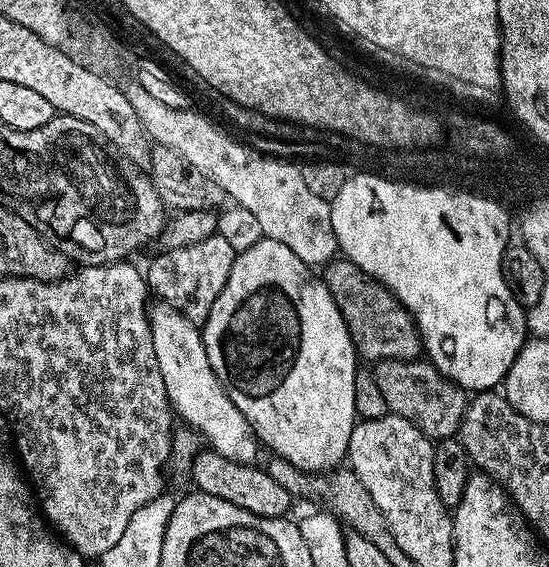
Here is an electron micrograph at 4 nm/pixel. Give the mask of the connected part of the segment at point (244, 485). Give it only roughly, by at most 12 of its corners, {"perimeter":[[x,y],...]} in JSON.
{"perimeter":[[199,449],[199,491],[256,516],[284,518],[292,496],[258,464]]}

